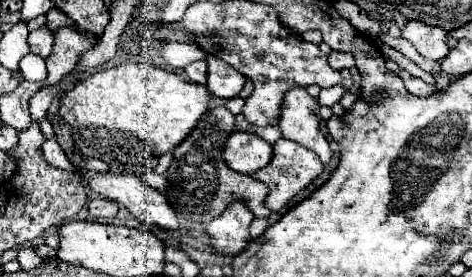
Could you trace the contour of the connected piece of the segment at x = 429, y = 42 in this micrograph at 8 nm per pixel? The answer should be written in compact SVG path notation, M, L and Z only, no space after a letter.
M408 21L408 25L402 29L402 35L426 59L444 59L448 55L448 47L444 43L446 31L442 31L440 27L430 27L420 21Z

